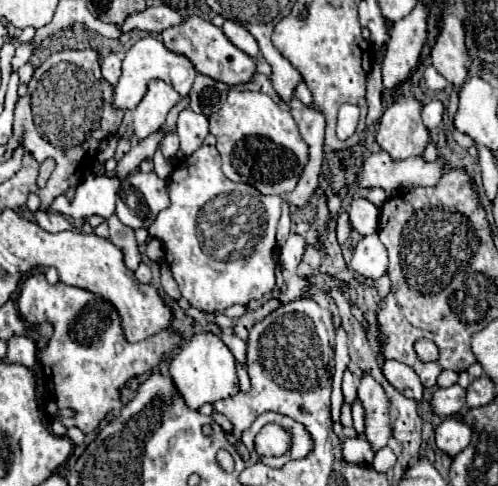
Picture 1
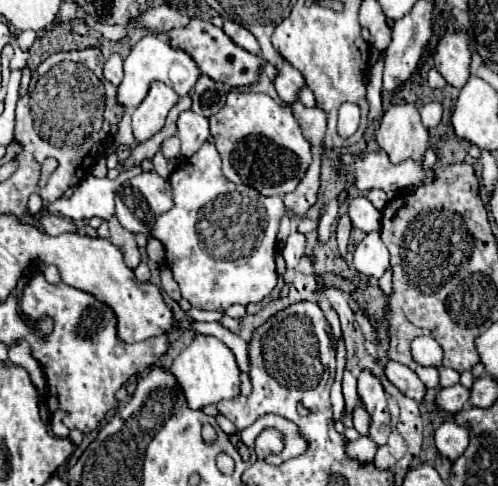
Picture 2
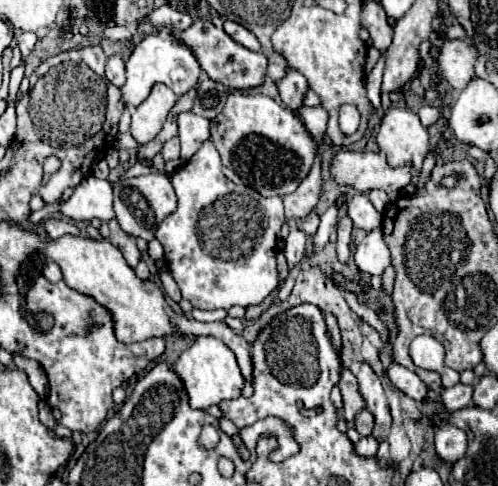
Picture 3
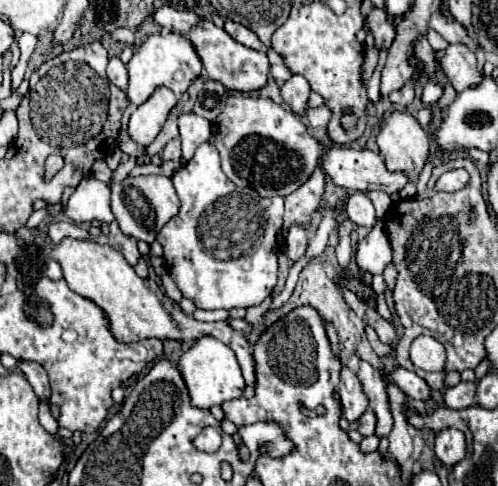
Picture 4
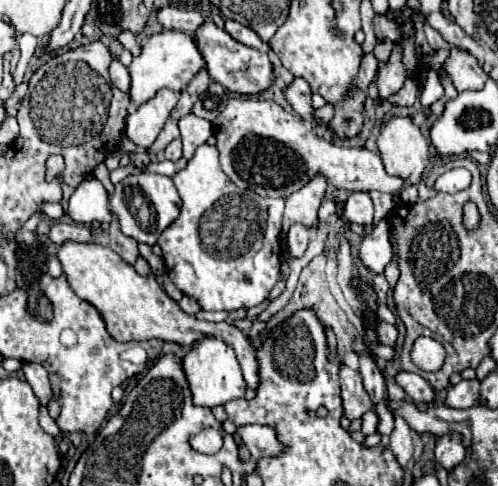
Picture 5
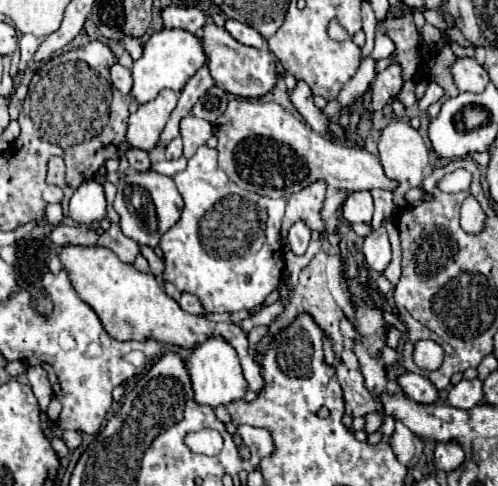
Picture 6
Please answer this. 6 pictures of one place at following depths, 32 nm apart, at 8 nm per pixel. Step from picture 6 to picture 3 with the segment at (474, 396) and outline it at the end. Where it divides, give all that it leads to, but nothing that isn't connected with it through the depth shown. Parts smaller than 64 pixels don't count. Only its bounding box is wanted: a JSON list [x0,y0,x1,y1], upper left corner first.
[442,384,474,412]

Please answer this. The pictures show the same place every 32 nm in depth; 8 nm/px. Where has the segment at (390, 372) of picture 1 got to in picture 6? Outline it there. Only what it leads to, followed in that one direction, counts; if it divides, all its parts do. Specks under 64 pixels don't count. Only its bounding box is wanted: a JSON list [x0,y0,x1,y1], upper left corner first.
[398,372,438,404]

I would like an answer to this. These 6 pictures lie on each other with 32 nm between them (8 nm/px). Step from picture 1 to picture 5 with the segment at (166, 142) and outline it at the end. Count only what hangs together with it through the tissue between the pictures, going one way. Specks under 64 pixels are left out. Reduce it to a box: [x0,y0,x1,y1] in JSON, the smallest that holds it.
[164,138,182,160]

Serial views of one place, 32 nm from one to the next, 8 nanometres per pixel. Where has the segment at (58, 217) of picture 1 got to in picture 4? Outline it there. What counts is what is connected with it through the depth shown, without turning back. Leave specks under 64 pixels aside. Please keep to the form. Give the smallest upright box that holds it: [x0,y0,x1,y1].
[48,222,90,244]

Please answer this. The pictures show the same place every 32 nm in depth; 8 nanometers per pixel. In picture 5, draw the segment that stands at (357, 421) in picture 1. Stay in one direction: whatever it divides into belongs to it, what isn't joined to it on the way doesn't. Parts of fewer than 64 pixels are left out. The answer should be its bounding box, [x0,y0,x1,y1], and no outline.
[362,412,378,436]

